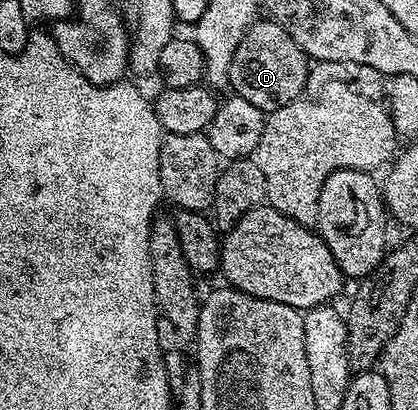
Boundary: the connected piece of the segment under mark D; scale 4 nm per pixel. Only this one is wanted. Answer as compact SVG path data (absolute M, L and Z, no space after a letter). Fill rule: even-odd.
M274 19L263 20L253 22L249 31L245 31L245 39L237 43L237 51L233 51L233 63L229 63L229 85L234 96L249 99L253 107L266 115L304 96L309 58L285 27Z

